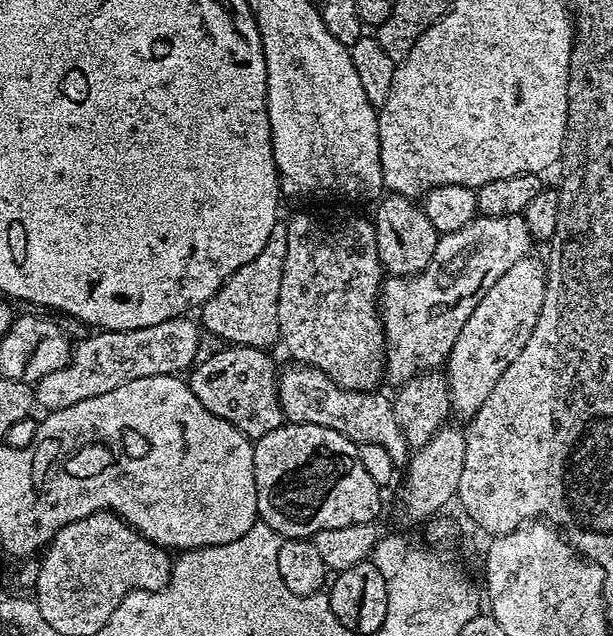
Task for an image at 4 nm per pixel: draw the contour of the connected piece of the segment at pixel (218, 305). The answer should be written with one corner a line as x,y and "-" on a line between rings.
277,220
269,240
261,252
249,264
241,264
233,276
201,307
201,326
204,331
224,338
232,346
258,346
271,348
279,342
277,324
277,296
281,296
281,272
285,268
285,244
287,243
286,221

